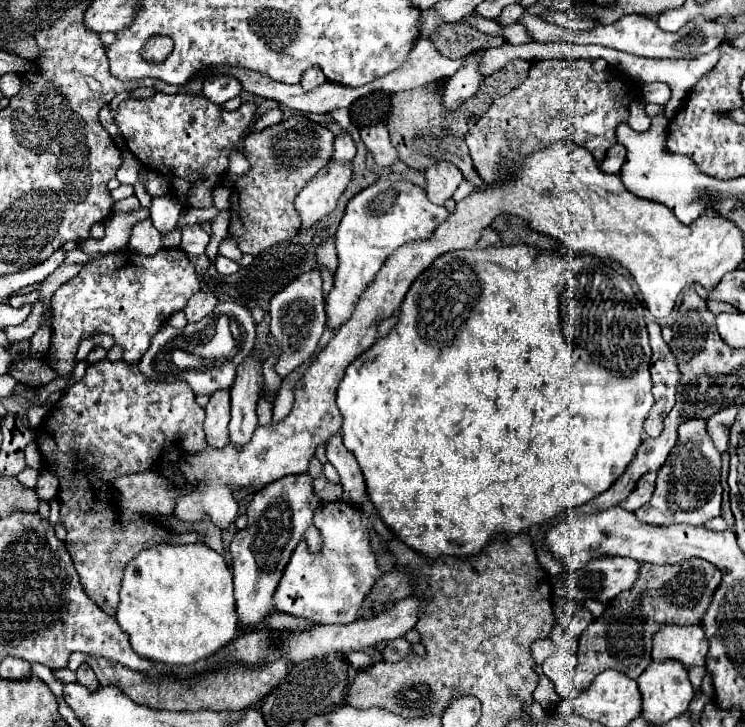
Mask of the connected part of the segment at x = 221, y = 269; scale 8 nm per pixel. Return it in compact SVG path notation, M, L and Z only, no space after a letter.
M217 256L217 260L215 260L215 268L217 268L217 272L219 272L219 274L231 276L231 274L235 274L241 266L239 266L237 262L233 262L233 260L229 260L229 258L225 258L225 256Z

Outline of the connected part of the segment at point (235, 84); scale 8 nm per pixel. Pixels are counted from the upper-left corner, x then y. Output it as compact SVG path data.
M209 78L205 80L203 94L215 102L215 104L225 104L227 100L239 96L243 92L243 86L235 78Z

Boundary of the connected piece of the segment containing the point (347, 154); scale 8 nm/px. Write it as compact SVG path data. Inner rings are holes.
M343 130L337 138L335 138L335 150L333 150L333 160L341 160L347 162L355 156L355 144L353 138L347 130Z

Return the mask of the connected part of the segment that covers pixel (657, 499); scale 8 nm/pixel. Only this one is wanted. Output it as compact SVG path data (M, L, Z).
M687 420L679 426L679 440L671 450L667 462L657 472L655 494L647 506L641 506L635 514L639 520L651 526L669 524L693 524L705 522L721 514L721 454L715 450L711 438L705 432L705 420Z

